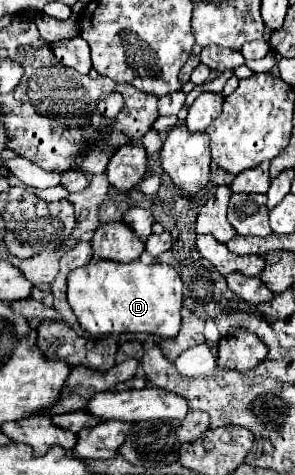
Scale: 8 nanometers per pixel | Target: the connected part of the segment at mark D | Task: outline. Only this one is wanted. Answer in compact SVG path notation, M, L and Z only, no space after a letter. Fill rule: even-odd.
M110 260L90 262L68 274L66 294L80 326L92 336L110 336L120 332L174 336L180 328L182 280L168 264L142 264L140 260L132 260L130 264Z

